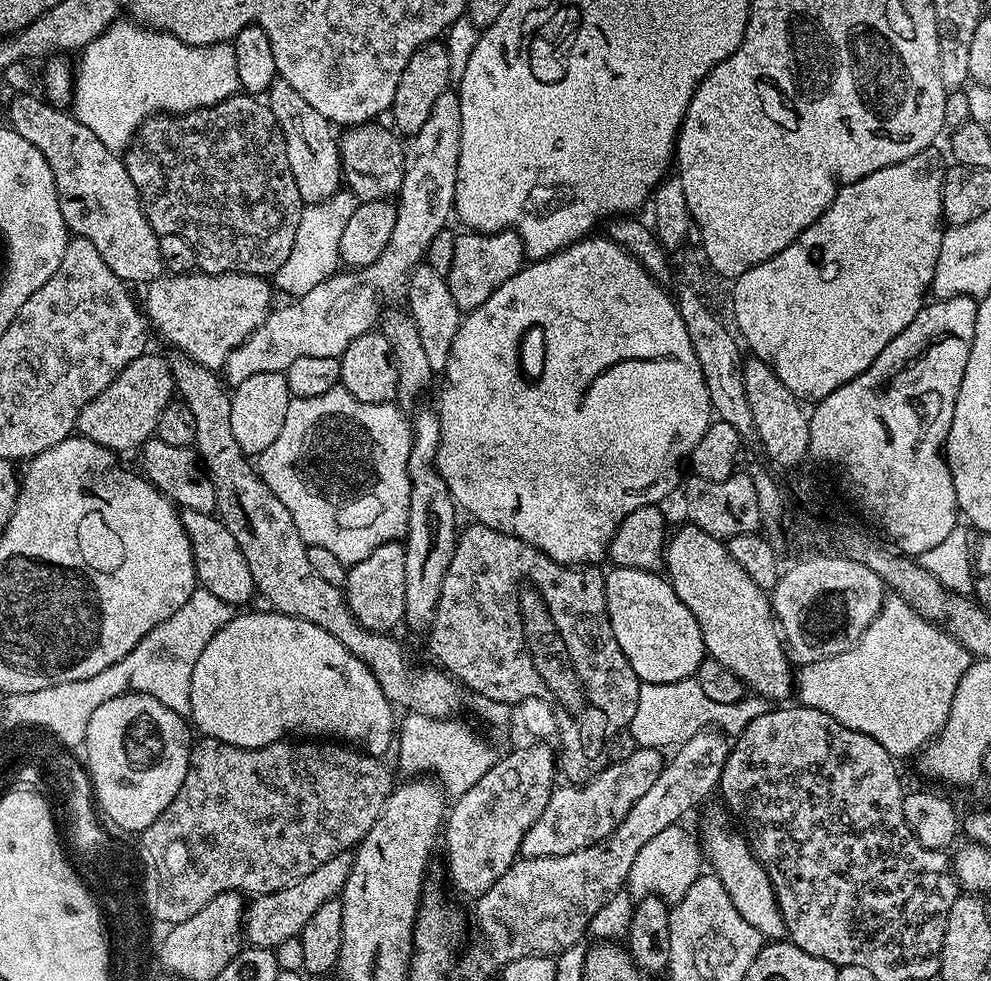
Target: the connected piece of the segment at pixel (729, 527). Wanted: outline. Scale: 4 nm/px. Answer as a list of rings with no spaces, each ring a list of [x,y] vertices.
[[[695,474],[689,477],[689,480],[687,477],[682,484],[684,508],[688,511],[687,519],[697,528],[706,530],[706,534],[725,542],[738,534],[761,531],[758,494],[754,492],[751,478],[745,474],[734,474],[722,482],[710,482]]]

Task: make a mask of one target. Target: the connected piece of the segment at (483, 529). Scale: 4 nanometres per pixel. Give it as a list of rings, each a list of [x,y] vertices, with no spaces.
[[[475,522],[469,523],[469,528],[459,533],[456,542],[456,553],[454,558],[450,558],[450,570],[446,570],[446,578],[442,578],[442,594],[438,594],[438,606],[432,619],[430,627],[427,629],[428,648],[436,655],[435,663],[449,676],[455,678],[461,685],[473,688],[477,692],[477,697],[493,700],[494,702],[506,705],[515,705],[516,701],[523,696],[533,695],[532,679],[537,676],[544,680],[548,687],[547,695],[551,703],[558,709],[558,732],[564,735],[564,745],[558,748],[558,772],[564,776],[569,785],[588,784],[594,777],[606,767],[604,758],[604,747],[606,742],[614,734],[625,731],[631,725],[634,718],[634,710],[638,710],[638,690],[642,681],[634,674],[630,662],[626,662],[626,654],[622,654],[622,646],[618,646],[618,638],[614,638],[614,630],[610,626],[608,617],[608,607],[606,606],[606,590],[604,589],[603,571],[599,572],[596,566],[573,566],[570,564],[559,564],[554,562],[542,550],[514,538],[510,534],[502,534],[498,530],[488,528],[484,524]]]

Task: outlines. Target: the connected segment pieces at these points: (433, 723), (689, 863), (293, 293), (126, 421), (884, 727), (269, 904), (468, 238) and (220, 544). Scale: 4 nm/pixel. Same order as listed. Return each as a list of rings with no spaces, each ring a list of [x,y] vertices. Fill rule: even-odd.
[[[426,715],[406,716],[398,728],[400,766],[408,776],[436,773],[435,779],[444,794],[456,799],[470,790],[497,761],[491,746],[466,725],[455,719],[430,719]]]
[[[680,824],[666,826],[666,830],[654,834],[654,838],[638,850],[638,858],[634,858],[634,866],[630,866],[627,891],[636,898],[655,896],[669,906],[679,905],[680,899],[695,889],[692,887],[700,876],[700,864],[702,868],[702,849],[693,833],[691,836]]]
[[[347,190],[333,194],[332,199],[305,206],[298,222],[298,234],[294,234],[294,246],[290,246],[290,254],[286,262],[277,270],[274,284],[288,295],[288,298],[299,298],[302,294],[310,294],[318,282],[326,282],[326,278],[335,276],[341,267],[340,238],[346,222],[350,222],[350,214],[354,214],[358,201],[356,195]]]
[[[145,354],[134,358],[102,394],[98,394],[78,414],[76,432],[103,448],[110,448],[117,454],[123,454],[133,448],[139,449],[147,440],[153,439],[158,418],[162,410],[174,398],[174,381],[167,359]]]
[[[892,594],[885,599],[880,613],[876,615],[874,622],[870,622],[862,638],[858,638],[858,642],[850,646],[850,650],[842,650],[838,662],[827,665],[828,680],[824,680],[826,664],[822,660],[805,664],[795,673],[794,696],[795,699],[800,699],[797,701],[803,707],[830,714],[830,718],[842,722],[842,726],[850,726],[850,730],[858,730],[874,738],[874,742],[886,746],[892,757],[901,758],[900,756],[910,755],[912,751],[915,753],[928,741],[939,736],[952,709],[958,682],[962,674],[966,674],[973,659],[940,625],[922,618],[902,597]]]
[[[351,851],[340,852],[334,858],[330,858],[330,862],[322,862],[322,866],[318,866],[318,870],[306,874],[306,878],[298,878],[298,882],[294,882],[282,890],[274,890],[265,896],[255,897],[247,905],[244,914],[243,939],[253,948],[275,950],[286,939],[299,937],[310,914],[314,914],[314,910],[318,910],[318,906],[322,906],[322,902],[335,900],[344,891],[346,878],[350,878],[352,858]]]
[[[511,230],[502,232],[473,232],[465,231],[457,235],[454,242],[454,262],[450,262],[450,270],[446,277],[450,286],[450,295],[460,307],[461,313],[473,312],[502,282],[514,278],[526,263],[524,243],[520,235]],[[463,234],[465,236],[463,236]]]
[[[189,508],[180,512],[180,521],[190,538],[199,587],[205,588],[213,601],[221,600],[224,604],[244,604],[251,596],[254,596],[256,583],[250,574],[250,566],[246,566],[246,554],[242,554],[242,546],[238,546],[238,542],[234,542],[234,534],[230,534],[230,530],[226,530],[224,523],[215,515],[207,516],[198,510]]]

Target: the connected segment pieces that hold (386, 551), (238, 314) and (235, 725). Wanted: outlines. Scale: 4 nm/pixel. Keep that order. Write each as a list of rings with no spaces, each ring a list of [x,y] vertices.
[[[393,542],[378,546],[364,560],[347,569],[342,585],[344,599],[354,618],[367,632],[391,633],[401,627],[406,606],[406,558],[403,543]]]
[[[199,270],[186,276],[165,274],[148,281],[146,291],[142,308],[149,325],[195,364],[213,370],[223,369],[228,354],[268,317],[274,304],[274,288],[265,277],[241,272],[217,276]]]
[[[267,611],[248,612],[233,620],[231,617],[198,654],[190,682],[190,720],[194,728],[196,723],[200,734],[243,748],[261,748],[291,737],[291,732],[301,732],[304,738],[335,738],[369,756],[387,757],[388,747],[394,744],[394,706],[382,694],[378,678],[322,626]]]

